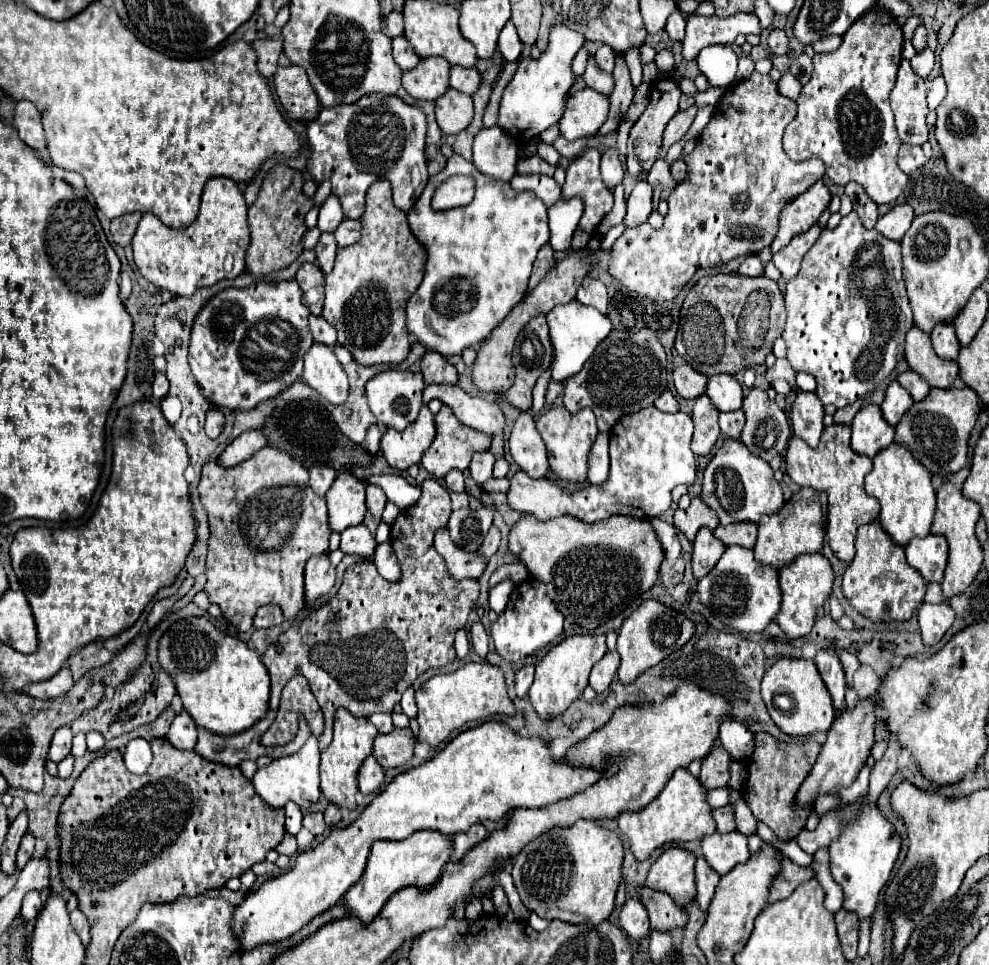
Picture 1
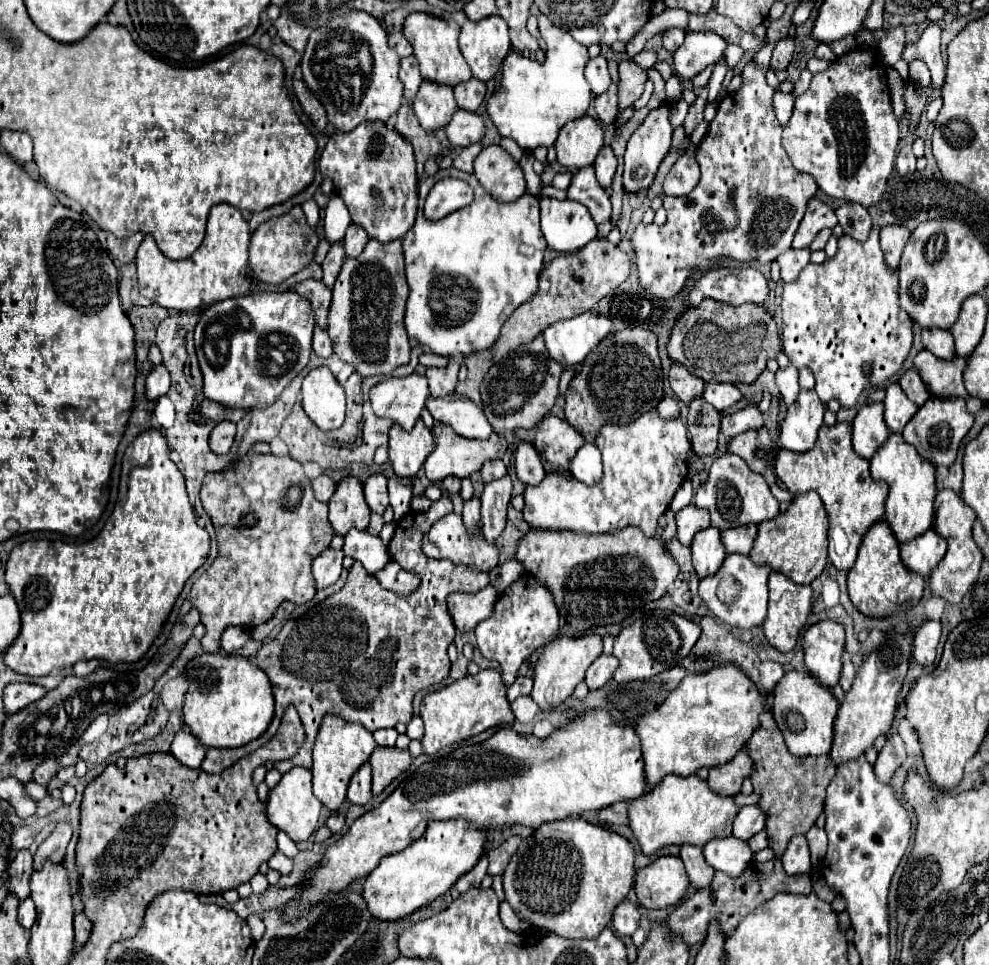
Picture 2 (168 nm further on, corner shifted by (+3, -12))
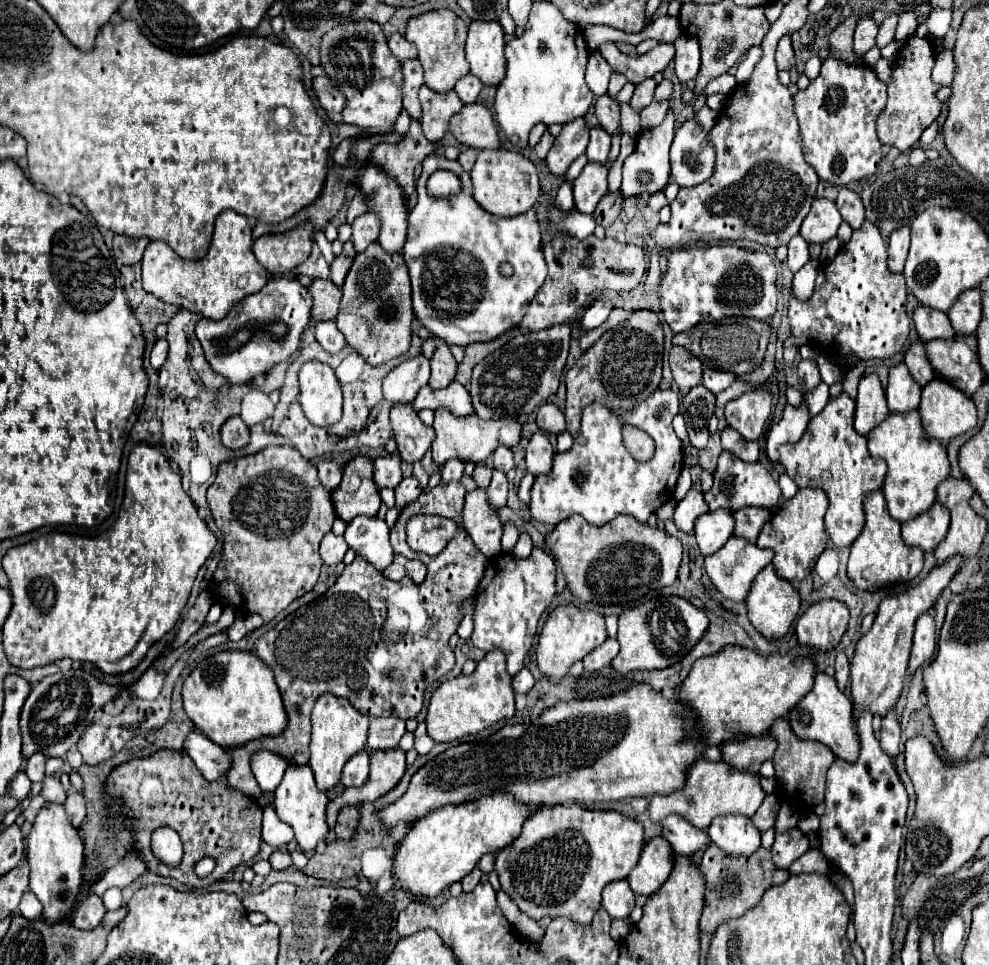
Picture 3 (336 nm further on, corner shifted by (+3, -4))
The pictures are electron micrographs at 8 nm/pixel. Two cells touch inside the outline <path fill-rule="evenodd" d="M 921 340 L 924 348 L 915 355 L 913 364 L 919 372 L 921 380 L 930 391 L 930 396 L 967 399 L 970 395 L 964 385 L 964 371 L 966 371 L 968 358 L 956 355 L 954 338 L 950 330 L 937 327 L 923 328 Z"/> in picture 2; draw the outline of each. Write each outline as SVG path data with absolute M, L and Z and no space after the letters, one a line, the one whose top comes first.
M937 327L923 328L921 340L924 349L927 349L938 358L948 360L956 356L954 338L950 330Z
M924 348L913 359L915 369L930 391L930 396L939 398L967 399L970 396L964 385L967 363L966 357L956 355L953 359L944 360Z

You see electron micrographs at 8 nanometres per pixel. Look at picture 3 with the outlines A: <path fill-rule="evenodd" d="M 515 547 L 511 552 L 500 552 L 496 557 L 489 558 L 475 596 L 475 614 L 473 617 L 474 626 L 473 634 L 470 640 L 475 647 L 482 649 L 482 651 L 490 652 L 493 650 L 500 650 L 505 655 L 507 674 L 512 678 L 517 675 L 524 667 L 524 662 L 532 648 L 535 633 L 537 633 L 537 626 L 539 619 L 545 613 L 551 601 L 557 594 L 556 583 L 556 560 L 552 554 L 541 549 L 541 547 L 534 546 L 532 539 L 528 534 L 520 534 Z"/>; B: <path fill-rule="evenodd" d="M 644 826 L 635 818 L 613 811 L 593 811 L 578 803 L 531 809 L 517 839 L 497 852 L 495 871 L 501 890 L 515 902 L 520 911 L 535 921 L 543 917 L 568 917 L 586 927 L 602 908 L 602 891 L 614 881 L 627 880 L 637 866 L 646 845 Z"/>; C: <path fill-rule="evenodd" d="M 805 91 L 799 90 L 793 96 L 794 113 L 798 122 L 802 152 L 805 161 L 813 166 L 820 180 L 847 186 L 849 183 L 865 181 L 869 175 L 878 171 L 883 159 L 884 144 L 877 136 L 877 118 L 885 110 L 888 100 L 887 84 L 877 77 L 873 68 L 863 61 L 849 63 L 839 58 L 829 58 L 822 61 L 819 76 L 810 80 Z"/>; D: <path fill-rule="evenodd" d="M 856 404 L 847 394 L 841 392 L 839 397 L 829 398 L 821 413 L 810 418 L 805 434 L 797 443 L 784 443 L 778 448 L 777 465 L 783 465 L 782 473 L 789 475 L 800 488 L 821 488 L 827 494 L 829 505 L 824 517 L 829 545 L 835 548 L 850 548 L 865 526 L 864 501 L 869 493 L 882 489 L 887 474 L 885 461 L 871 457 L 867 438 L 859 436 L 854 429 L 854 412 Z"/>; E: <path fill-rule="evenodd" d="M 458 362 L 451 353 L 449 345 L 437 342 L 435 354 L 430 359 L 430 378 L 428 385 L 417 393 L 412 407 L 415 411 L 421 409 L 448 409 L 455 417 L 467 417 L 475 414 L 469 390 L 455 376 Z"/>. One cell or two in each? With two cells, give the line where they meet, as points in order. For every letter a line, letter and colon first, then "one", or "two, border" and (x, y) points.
A: two, border (534, 546), (526, 557), (517, 557), (509, 553)
B: one
C: one
D: one
E: two, border (454, 380), (440, 388), (432, 388), (428, 383)

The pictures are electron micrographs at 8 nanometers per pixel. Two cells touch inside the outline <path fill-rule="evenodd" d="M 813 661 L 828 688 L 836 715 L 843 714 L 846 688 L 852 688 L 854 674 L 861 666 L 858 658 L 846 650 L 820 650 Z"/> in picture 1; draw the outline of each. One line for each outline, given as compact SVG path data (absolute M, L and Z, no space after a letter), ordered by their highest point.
M820 650L813 661L818 666L820 676L828 688L836 715L843 714L847 683L842 664L838 660L837 651Z
M846 650L837 651L837 656L840 664L842 664L843 667L847 687L852 688L854 674L857 672L856 670L861 666L860 662L854 654L850 654L850 652L846 652Z

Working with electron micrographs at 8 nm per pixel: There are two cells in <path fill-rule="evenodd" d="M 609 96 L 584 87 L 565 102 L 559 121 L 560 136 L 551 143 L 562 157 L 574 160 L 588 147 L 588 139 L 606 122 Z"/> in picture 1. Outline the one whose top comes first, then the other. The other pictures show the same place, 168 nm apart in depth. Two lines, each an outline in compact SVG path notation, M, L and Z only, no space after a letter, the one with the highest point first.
M584 87L576 91L565 102L564 113L559 121L561 135L575 141L586 136L595 136L606 122L609 110L609 96Z
M563 135L555 139L551 143L554 146L554 149L558 151L562 157L566 157L566 159L574 160L578 155L582 154L585 149L588 147L588 139L591 136L581 137L580 139L575 139L575 141L565 139Z

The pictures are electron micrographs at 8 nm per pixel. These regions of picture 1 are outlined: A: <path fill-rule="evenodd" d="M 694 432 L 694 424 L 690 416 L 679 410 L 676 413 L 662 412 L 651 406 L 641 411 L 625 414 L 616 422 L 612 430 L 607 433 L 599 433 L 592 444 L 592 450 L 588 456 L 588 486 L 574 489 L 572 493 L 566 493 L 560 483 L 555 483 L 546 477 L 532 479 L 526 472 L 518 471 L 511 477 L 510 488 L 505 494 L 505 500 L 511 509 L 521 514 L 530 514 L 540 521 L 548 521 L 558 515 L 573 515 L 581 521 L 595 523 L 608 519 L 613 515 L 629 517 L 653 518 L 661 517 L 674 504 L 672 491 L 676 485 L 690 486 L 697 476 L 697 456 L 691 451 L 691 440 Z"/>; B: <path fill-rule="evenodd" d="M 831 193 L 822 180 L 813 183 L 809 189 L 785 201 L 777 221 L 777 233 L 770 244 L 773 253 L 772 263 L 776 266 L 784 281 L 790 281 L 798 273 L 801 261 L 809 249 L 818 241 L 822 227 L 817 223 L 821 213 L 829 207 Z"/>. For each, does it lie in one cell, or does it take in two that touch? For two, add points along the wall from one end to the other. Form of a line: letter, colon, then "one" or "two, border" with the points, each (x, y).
A: two, border (609, 434), (608, 476), (600, 486), (589, 484)
B: two, border (816, 223), (803, 232), (794, 235), (773, 253)

